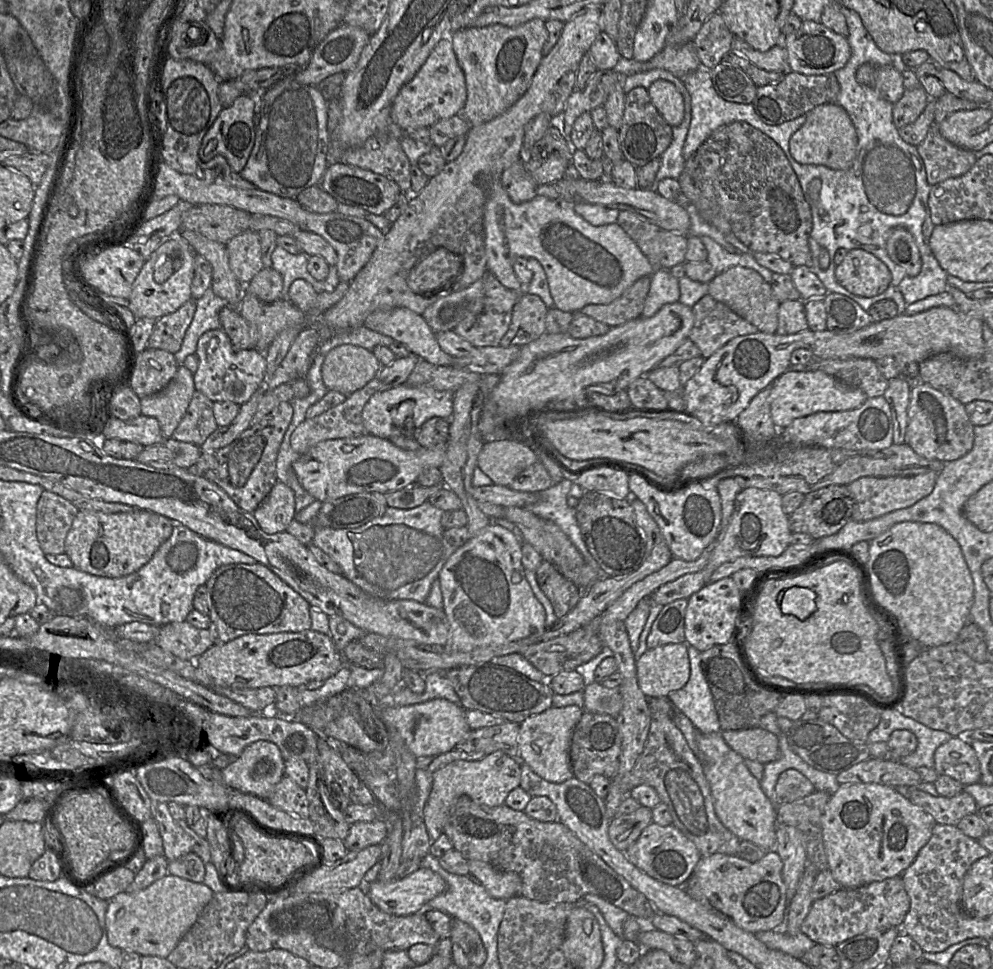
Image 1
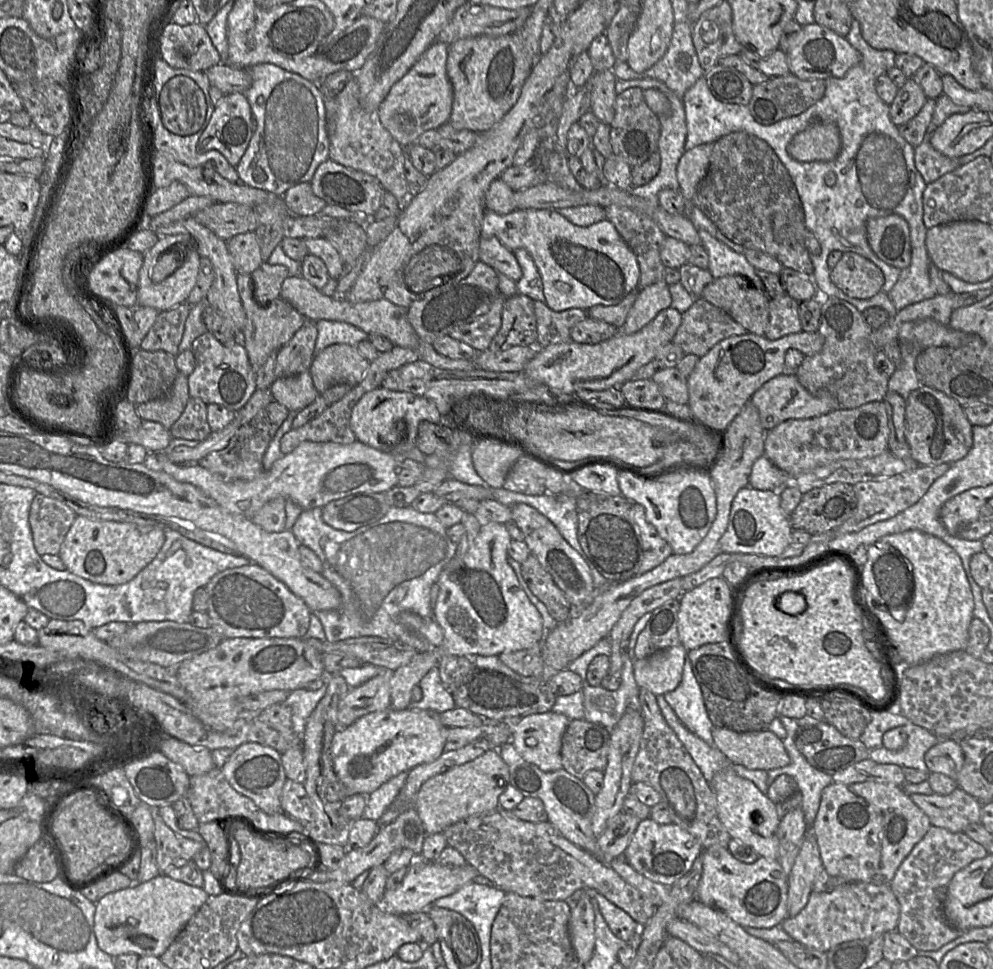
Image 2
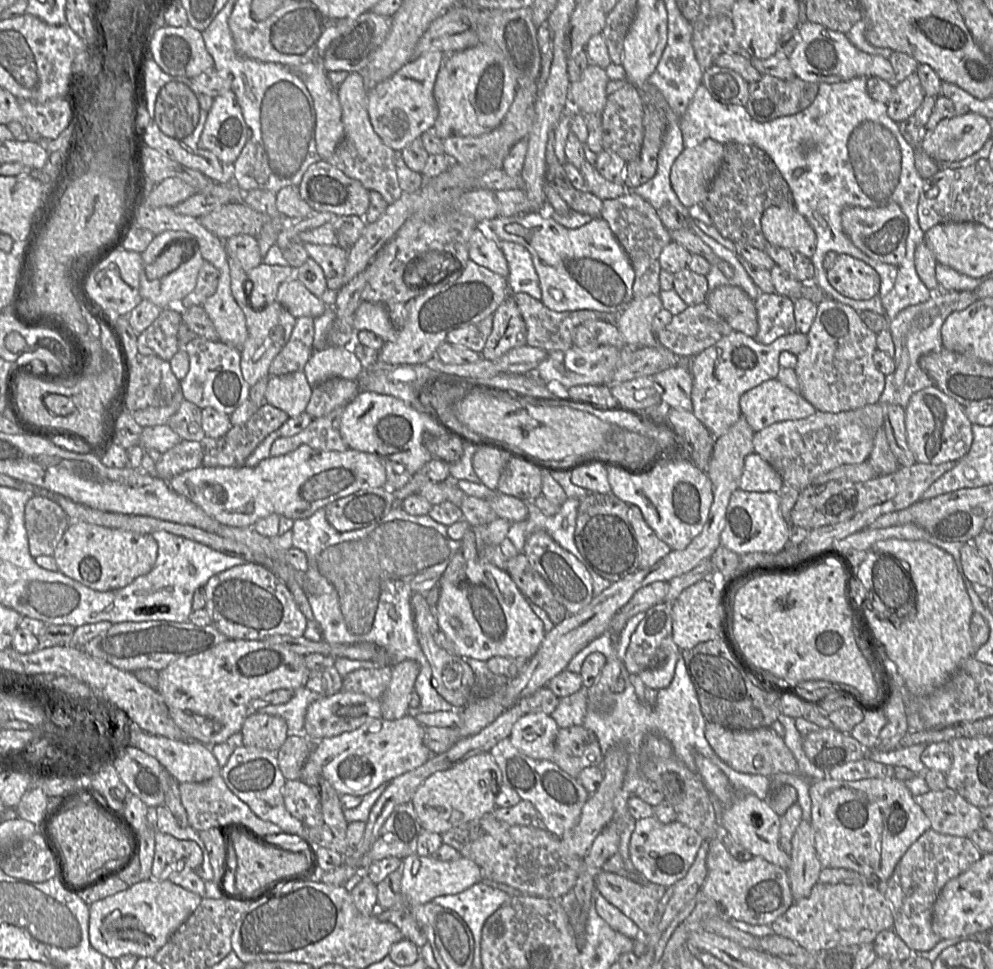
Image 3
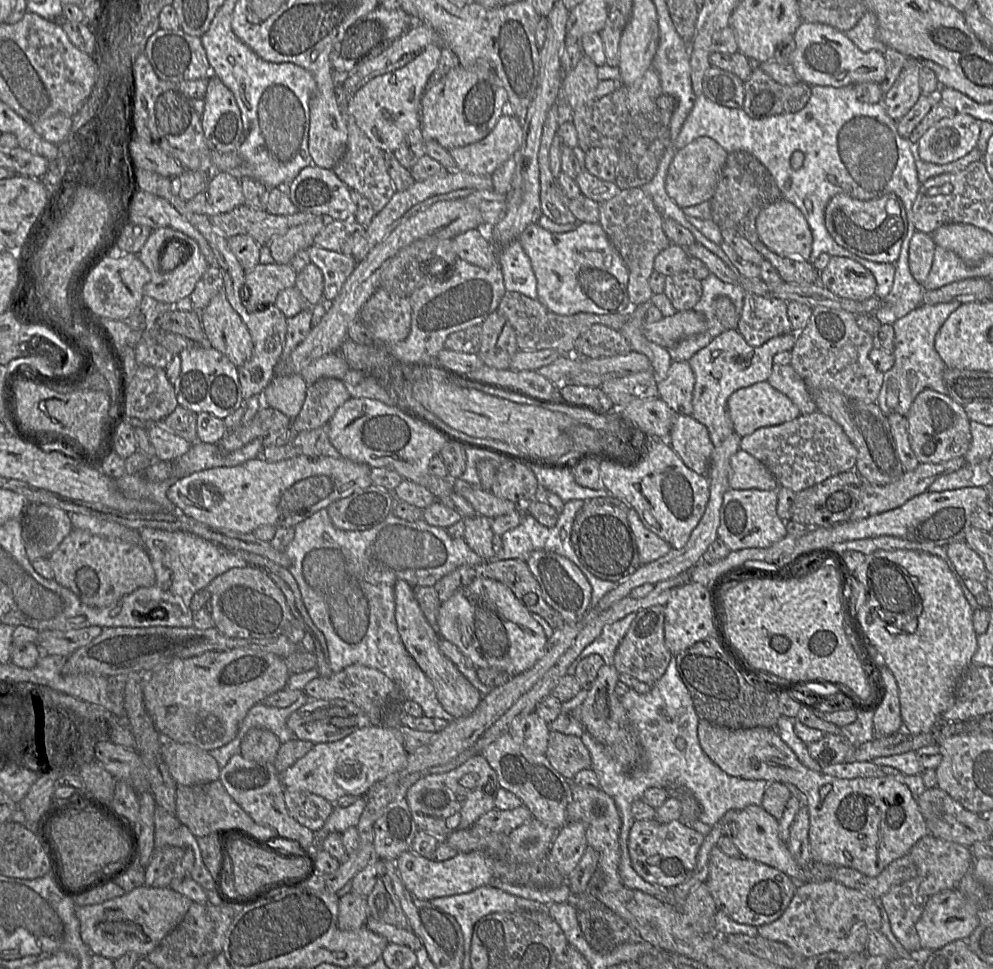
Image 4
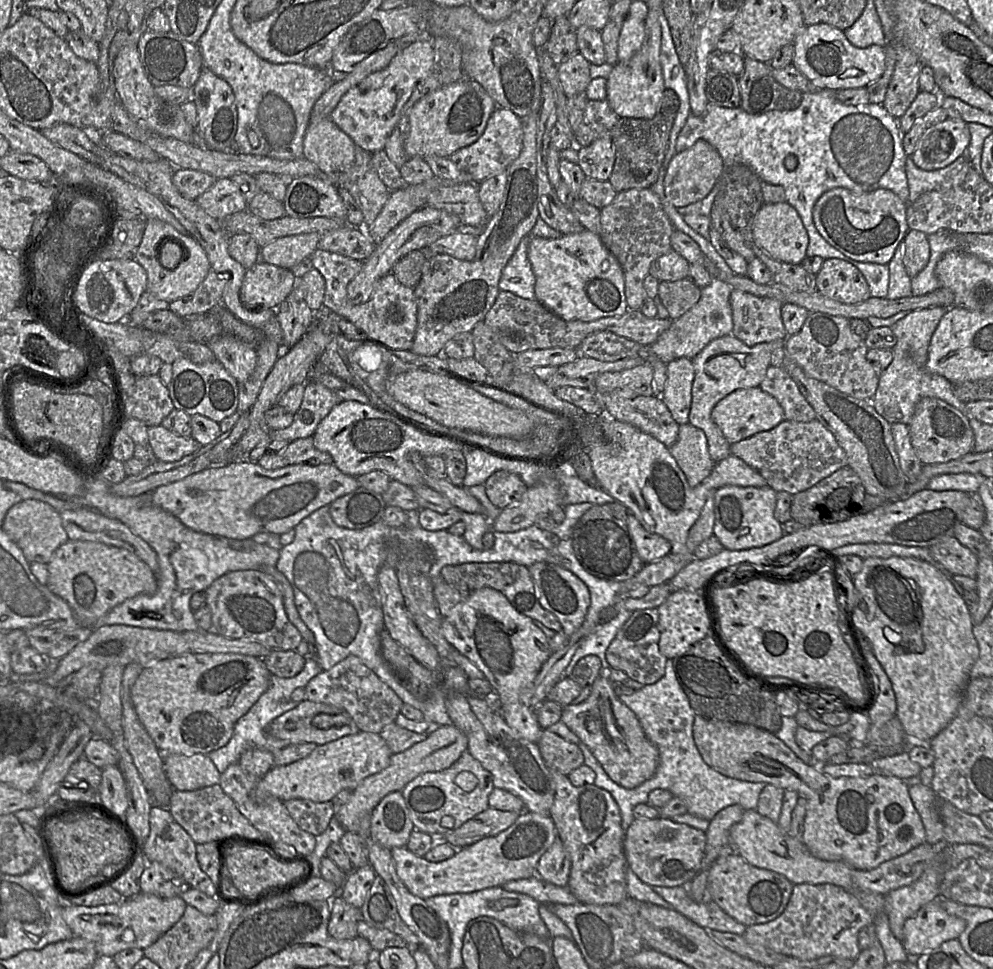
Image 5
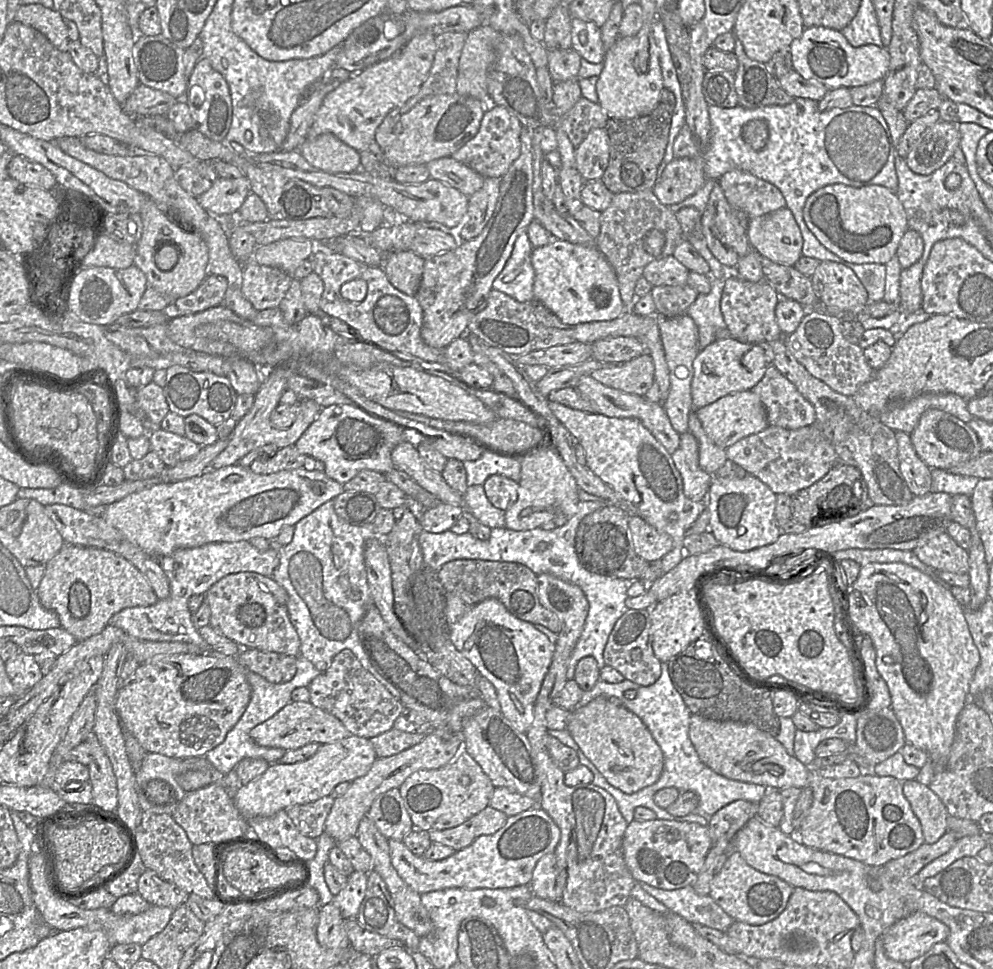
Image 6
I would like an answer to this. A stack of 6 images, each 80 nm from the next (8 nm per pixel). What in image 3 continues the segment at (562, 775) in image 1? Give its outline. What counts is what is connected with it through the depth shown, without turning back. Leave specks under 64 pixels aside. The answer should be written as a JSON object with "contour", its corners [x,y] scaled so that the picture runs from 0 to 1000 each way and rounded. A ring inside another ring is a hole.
{"contour":[[[535,736],[521,743],[513,762],[526,778],[539,784],[556,785],[562,754],[555,738]]]}

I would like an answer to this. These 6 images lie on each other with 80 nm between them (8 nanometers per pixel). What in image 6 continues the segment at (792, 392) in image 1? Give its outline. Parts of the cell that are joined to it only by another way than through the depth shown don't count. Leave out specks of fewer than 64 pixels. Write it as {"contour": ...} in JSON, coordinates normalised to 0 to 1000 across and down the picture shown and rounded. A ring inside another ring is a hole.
{"contour":[[[756,402],[736,406],[720,415],[701,423],[707,442],[722,460],[732,463],[745,453],[771,443],[774,438],[769,419],[763,408]]]}

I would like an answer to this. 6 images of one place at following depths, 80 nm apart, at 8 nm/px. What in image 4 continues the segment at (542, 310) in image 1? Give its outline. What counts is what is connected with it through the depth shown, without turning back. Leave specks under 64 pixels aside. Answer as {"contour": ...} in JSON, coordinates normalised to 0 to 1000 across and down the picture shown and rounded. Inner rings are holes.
{"contour":[[[501,321],[484,334],[484,355],[480,366],[498,381],[513,381],[515,369],[522,362],[520,345],[511,329]]]}

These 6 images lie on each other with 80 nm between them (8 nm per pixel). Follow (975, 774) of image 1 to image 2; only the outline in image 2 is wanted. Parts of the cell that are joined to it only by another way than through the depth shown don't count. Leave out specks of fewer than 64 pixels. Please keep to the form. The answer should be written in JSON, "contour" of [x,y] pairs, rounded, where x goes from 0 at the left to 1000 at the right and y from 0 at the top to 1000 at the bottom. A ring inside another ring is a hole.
{"contour":[[[955,763],[938,771],[931,780],[937,798],[949,798],[963,804],[971,787],[971,778],[966,765]]]}

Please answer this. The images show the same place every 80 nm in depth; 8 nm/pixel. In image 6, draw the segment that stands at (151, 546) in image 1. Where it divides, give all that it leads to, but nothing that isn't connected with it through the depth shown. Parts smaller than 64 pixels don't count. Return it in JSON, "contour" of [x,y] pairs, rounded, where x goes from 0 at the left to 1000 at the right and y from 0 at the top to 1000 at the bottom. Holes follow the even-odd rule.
{"contour":[[[65,561],[45,582],[45,591],[36,610],[42,625],[54,631],[58,635],[60,647],[78,662],[101,653],[110,644],[111,638],[125,627],[151,625],[159,620],[148,596],[125,575],[106,567],[69,561]]]}

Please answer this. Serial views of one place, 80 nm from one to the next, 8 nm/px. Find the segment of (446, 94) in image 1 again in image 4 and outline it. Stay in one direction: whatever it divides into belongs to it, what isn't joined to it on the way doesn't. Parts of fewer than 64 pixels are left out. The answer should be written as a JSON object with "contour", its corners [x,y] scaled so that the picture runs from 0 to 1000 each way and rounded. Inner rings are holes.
{"contour":[[[433,45],[407,68],[373,82],[348,104],[346,114],[356,121],[360,130],[378,151],[386,156],[396,157],[413,135],[422,131],[424,101],[430,93],[430,85],[440,69],[443,58],[444,47]]]}

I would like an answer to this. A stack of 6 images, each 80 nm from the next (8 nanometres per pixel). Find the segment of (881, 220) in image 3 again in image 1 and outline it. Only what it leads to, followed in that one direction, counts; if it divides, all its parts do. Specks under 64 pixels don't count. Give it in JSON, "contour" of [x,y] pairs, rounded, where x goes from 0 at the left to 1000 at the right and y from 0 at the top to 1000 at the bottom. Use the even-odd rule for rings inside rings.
{"contour":[[[909,234],[895,238],[892,258],[899,270],[907,275],[915,285],[923,285],[928,276],[928,268],[918,241]]]}

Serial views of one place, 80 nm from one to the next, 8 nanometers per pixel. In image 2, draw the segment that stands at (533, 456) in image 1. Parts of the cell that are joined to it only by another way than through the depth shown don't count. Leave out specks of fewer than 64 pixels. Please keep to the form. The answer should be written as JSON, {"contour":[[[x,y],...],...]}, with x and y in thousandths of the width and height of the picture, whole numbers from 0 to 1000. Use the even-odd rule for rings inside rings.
{"contour":[[[499,453],[482,454],[475,467],[476,481],[494,505],[507,504],[517,479],[525,472],[536,473],[525,461]]]}

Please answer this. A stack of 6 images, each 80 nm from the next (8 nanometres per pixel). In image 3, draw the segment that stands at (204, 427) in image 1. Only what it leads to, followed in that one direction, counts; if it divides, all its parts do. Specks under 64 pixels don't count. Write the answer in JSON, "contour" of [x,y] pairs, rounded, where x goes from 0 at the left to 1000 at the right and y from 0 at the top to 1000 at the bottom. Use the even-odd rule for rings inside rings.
{"contour":[[[185,413],[178,425],[170,431],[168,439],[183,454],[204,455],[207,449],[202,439],[202,427],[201,420]]]}

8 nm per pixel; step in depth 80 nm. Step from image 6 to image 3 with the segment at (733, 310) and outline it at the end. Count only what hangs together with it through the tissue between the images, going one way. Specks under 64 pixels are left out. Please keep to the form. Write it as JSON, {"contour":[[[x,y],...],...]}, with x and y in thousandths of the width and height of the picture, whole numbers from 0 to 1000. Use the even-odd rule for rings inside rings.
{"contour":[[[765,302],[759,314],[763,341],[759,350],[769,356],[803,342],[800,328],[800,310],[782,302]]]}

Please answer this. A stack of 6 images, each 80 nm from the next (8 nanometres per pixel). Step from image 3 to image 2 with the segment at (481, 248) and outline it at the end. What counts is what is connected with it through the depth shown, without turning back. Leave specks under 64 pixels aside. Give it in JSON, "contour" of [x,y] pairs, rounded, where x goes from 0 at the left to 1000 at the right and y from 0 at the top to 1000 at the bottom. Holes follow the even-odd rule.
{"contour":[[[485,245],[482,249],[482,269],[505,281],[518,290],[526,285],[526,280],[516,259],[499,245]]]}

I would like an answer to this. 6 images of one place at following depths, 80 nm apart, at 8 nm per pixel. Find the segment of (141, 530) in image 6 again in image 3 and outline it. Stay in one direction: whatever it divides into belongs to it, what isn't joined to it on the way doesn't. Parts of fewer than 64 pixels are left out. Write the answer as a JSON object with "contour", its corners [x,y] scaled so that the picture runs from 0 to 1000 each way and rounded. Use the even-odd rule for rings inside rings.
{"contour":[[[305,458],[296,465],[280,472],[271,472],[256,482],[200,482],[170,495],[172,505],[200,522],[209,533],[222,541],[248,545],[273,530],[294,537],[308,536],[331,519],[369,504],[387,503],[389,498],[388,476],[378,469],[355,463],[324,465]]]}

